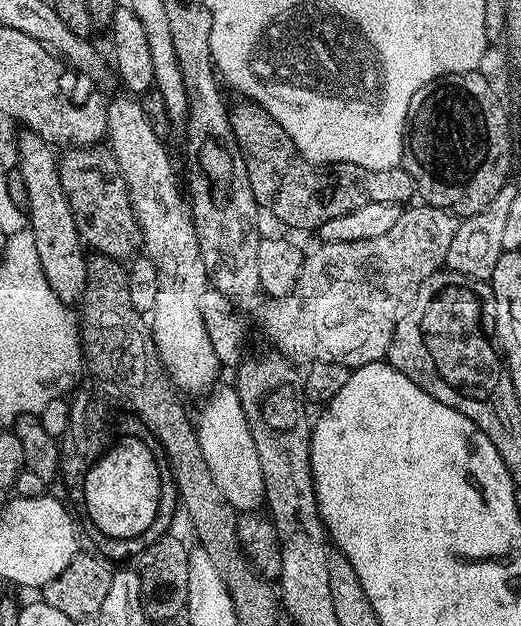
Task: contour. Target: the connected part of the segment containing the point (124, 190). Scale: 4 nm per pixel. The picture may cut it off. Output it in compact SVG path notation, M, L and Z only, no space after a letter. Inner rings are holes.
M98 145L70 147L63 153L66 154L58 157L60 183L64 187L64 195L68 199L68 203L72 207L72 215L76 219L76 227L83 242L89 248L91 245L95 254L104 257L133 258L139 252L142 244L142 232L130 202L130 188L124 183L124 175L120 171L120 163L116 163L114 154L110 152L109 148Z

